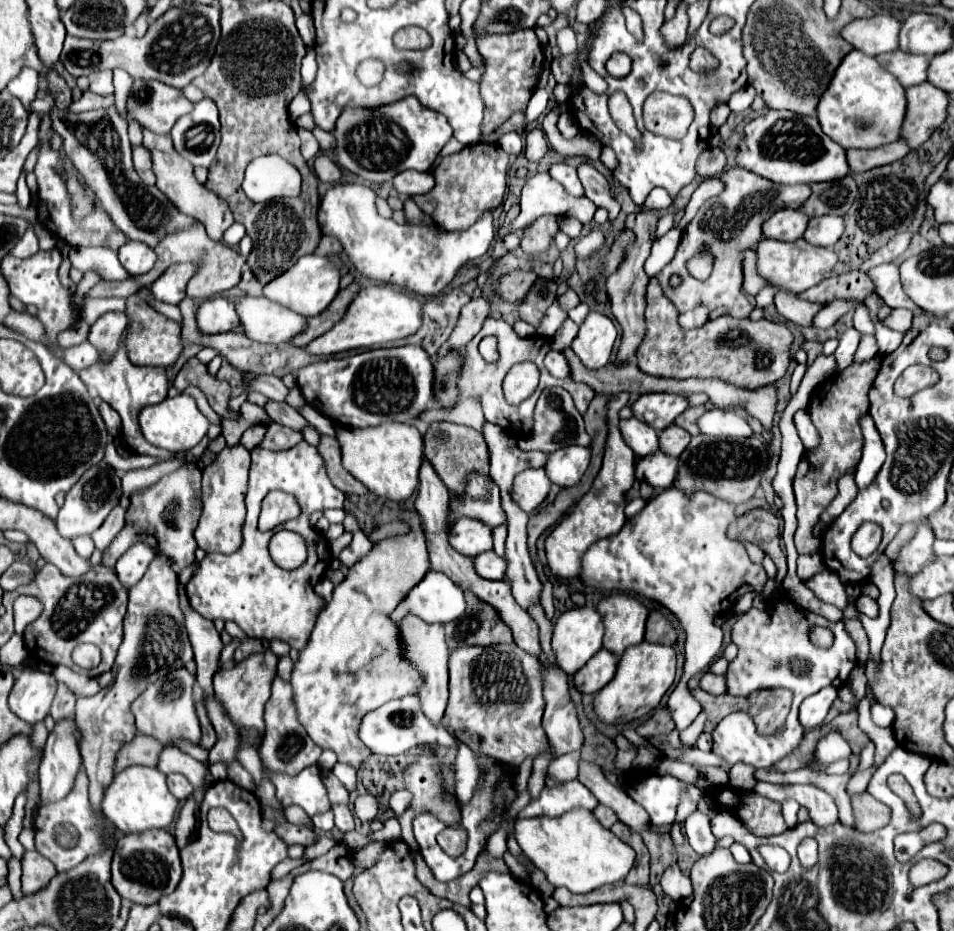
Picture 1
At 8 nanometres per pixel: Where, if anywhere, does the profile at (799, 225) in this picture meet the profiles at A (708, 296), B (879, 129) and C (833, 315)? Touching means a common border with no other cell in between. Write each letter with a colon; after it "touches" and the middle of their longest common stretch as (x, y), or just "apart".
A: touches (773, 214)
B: apart
C: apart

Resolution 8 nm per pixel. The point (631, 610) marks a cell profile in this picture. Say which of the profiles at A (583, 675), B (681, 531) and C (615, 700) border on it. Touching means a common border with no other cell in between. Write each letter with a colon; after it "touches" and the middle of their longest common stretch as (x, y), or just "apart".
A: touches (611, 651)
B: touches (627, 592)
C: touches (629, 647)

